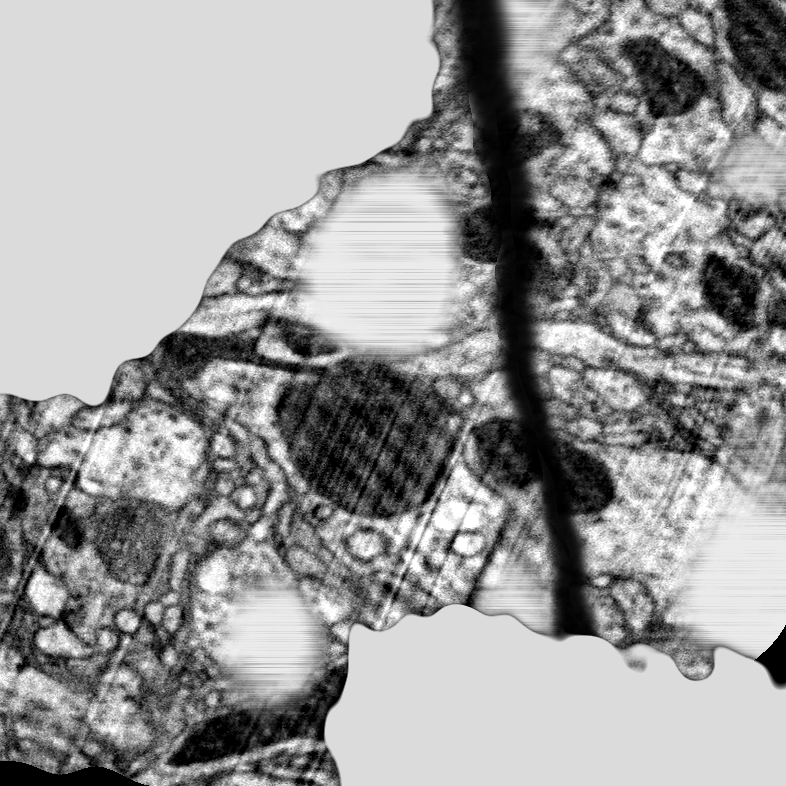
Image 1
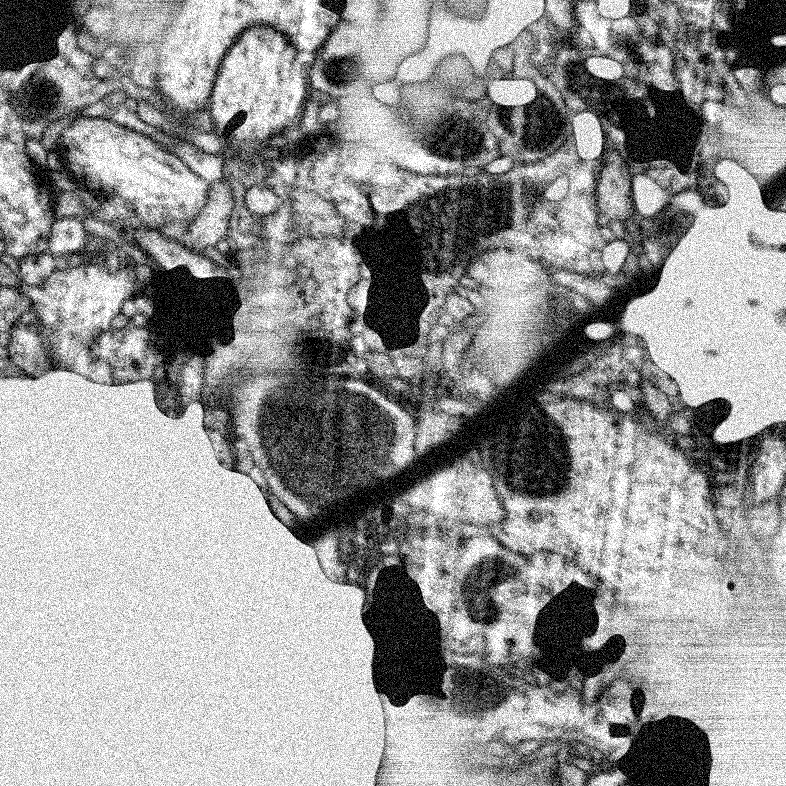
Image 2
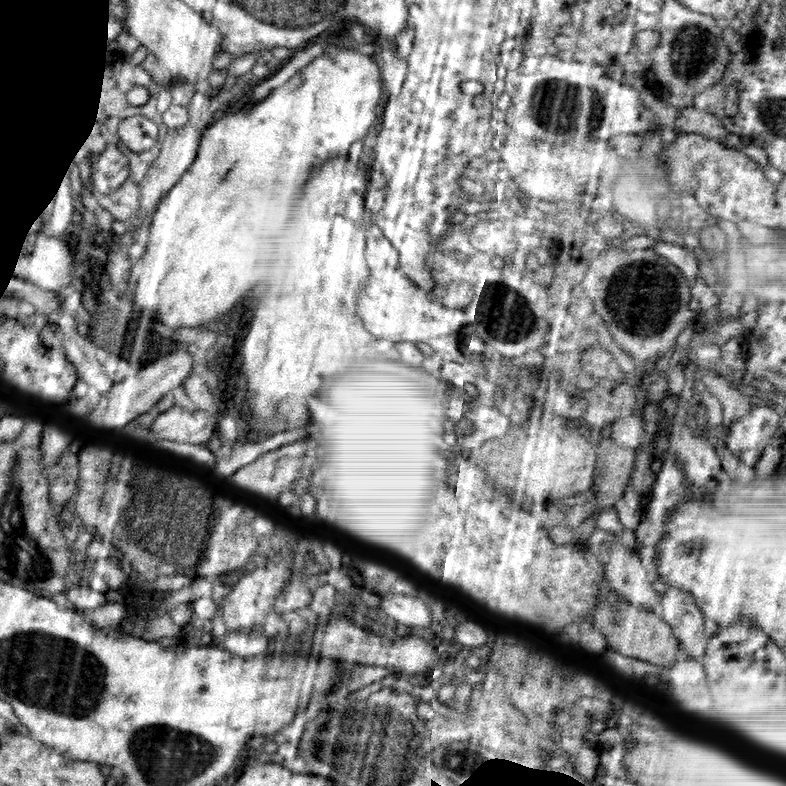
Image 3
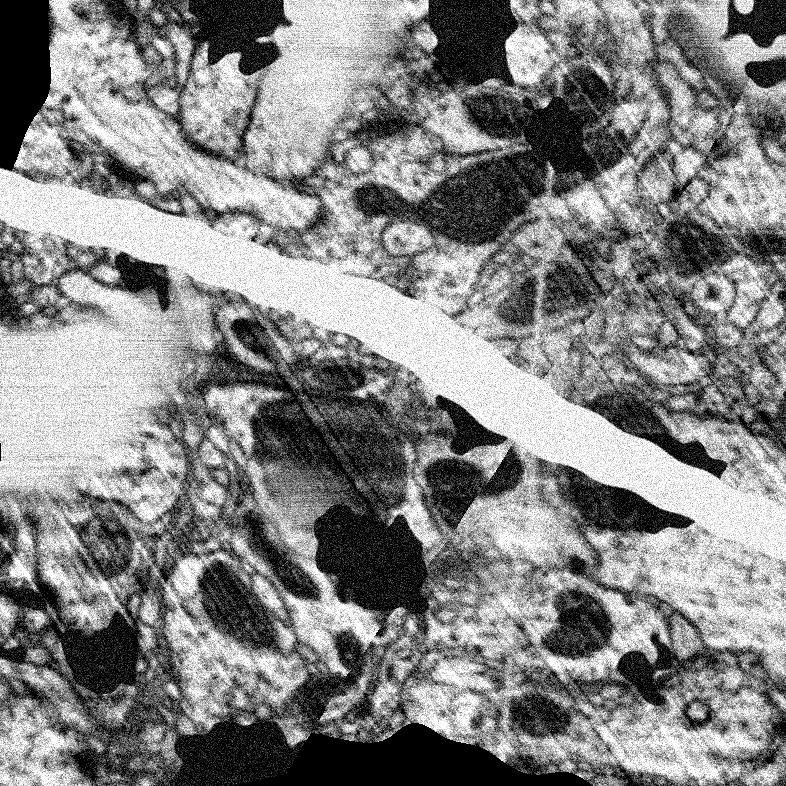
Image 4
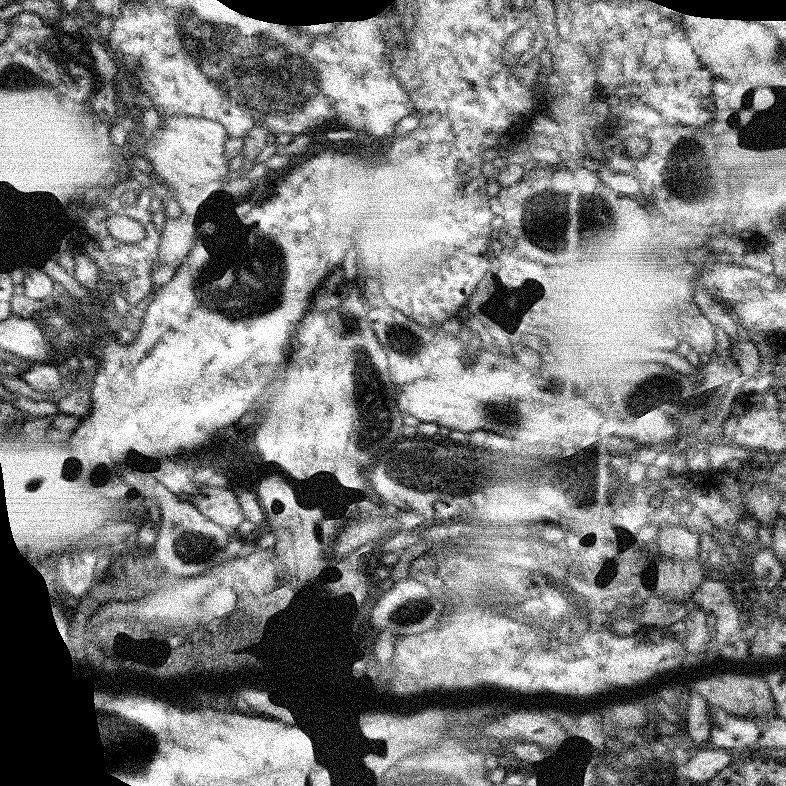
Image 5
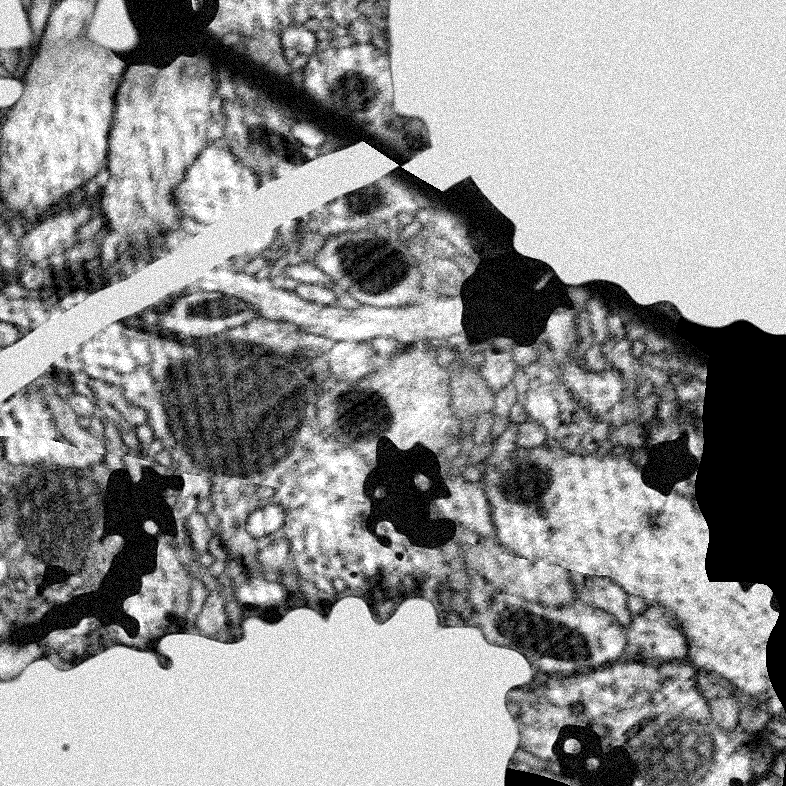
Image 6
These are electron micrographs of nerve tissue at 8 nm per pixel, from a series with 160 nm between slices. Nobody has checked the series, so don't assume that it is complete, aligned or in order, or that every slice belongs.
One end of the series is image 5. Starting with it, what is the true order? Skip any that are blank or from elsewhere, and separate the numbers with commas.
5, 3, 6, 1, 4, 2

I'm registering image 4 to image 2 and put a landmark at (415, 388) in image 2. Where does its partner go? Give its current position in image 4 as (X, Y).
(419, 412)

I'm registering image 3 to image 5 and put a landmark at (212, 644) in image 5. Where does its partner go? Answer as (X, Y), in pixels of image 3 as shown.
(171, 501)

